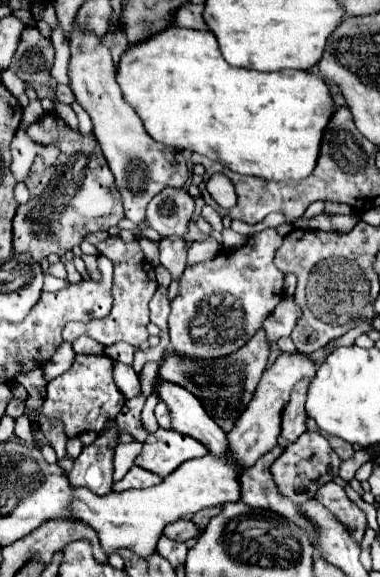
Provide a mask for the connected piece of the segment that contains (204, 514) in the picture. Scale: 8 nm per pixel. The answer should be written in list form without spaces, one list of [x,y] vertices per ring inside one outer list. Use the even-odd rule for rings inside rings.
[[[211,507],[211,509],[203,509],[203,511],[199,511],[199,513],[195,513],[193,517],[191,517],[191,521],[197,525],[197,529],[199,531],[203,531],[205,527],[207,527],[207,523],[209,523],[209,519],[211,517],[215,517],[217,513],[221,511],[221,507]]]

